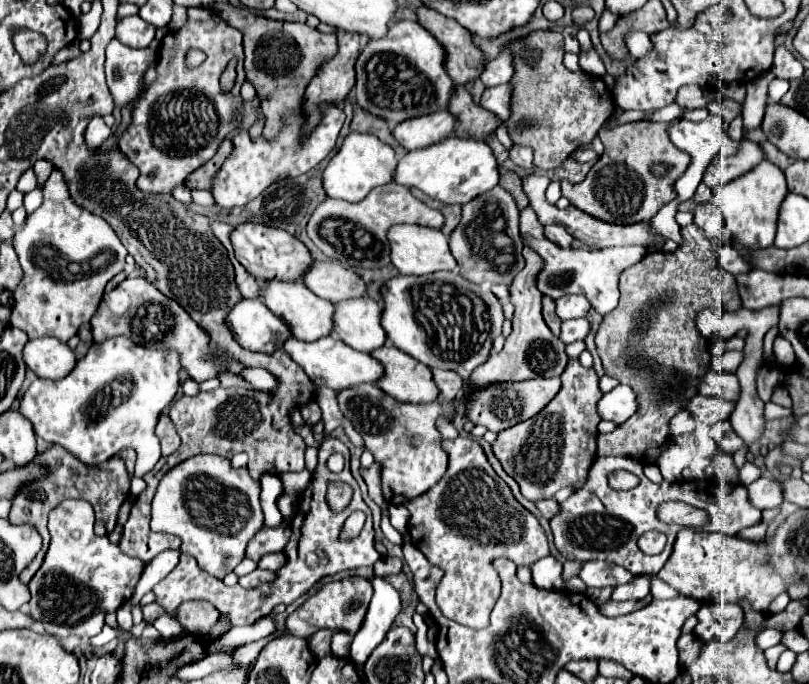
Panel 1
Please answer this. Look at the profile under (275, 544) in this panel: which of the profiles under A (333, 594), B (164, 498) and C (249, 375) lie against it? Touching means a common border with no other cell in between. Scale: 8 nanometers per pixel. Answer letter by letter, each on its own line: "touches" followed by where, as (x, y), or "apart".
A: apart
B: touches (252, 538)
C: apart

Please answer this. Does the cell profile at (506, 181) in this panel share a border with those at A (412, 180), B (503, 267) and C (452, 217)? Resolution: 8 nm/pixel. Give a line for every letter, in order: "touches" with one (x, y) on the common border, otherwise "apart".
A: touches (499, 176)
B: touches (511, 196)
C: apart

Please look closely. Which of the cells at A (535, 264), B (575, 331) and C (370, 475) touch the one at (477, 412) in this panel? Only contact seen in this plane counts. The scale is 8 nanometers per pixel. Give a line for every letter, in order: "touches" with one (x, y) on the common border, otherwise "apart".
A: touches (509, 382)
B: apart
C: apart

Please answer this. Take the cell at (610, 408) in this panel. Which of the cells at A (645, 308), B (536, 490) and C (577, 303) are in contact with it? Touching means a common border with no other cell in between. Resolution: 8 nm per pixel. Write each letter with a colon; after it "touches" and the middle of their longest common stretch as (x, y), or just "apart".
A: touches (635, 400)
B: touches (596, 407)
C: apart

